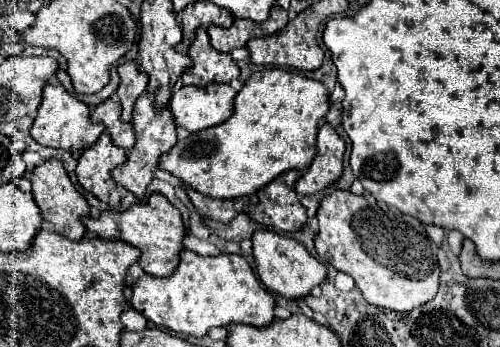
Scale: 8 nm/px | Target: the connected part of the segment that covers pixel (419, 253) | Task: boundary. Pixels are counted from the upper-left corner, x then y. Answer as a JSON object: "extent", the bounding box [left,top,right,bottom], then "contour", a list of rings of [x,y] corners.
{"extent":[315,189,441,313],"contour":[[[341,189],[323,197],[317,219],[319,233],[315,235],[315,249],[319,257],[337,271],[351,275],[367,303],[407,313],[429,303],[437,295],[441,273],[435,257],[437,245],[429,241],[417,219],[401,215],[387,205],[383,205],[383,215],[377,217],[365,197]]]}

